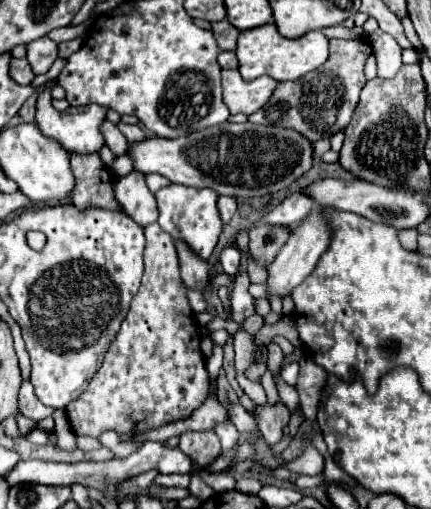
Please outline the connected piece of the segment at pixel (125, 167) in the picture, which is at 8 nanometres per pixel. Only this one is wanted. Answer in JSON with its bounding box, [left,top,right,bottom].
[111,156,133,176]

